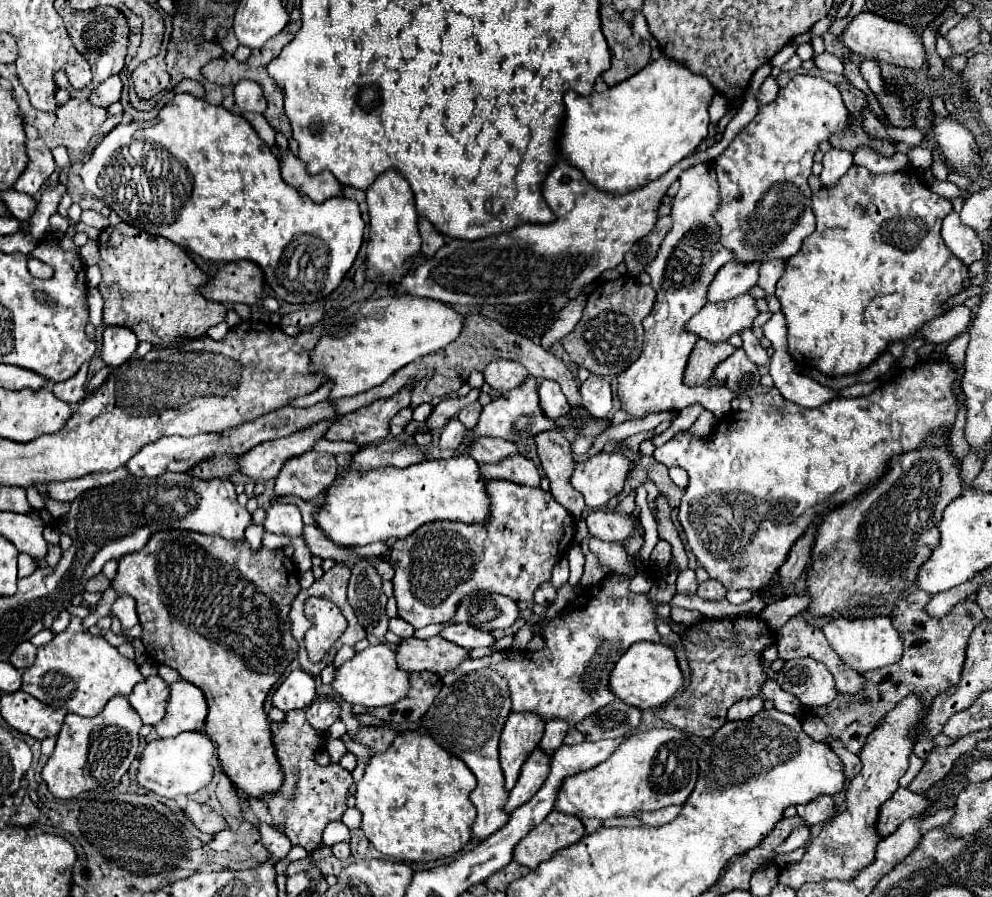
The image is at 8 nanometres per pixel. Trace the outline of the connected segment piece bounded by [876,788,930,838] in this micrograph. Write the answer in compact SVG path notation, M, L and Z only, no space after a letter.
M898 788L894 792L894 796L880 808L878 814L878 822L876 822L876 832L878 836L886 838L888 834L892 834L906 818L912 816L920 816L924 812L928 812L930 808L930 800L926 796L914 794L908 788Z

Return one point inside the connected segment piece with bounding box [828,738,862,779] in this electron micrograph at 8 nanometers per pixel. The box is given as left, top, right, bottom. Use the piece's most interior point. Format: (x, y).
(852, 765)

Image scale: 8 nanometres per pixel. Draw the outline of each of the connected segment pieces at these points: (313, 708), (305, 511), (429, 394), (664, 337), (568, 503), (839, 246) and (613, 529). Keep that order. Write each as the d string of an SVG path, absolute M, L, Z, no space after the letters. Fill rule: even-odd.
M316 696L314 702L306 708L306 714L310 718L310 724L318 732L326 732L340 716L340 702L328 696ZM320 706L320 710L318 710Z
M321 493L315 501L306 502L296 496L275 497L280 503L292 503L300 506L302 510L303 522L305 525L315 524L314 516L320 512L320 506L325 501L325 493Z
M468 314L466 316L466 330L462 330L460 338L456 342L452 342L450 346L446 346L444 350L438 350L438 352L432 352L420 360L414 360L410 364L406 364L404 368L400 368L398 372L394 372L384 384L376 386L376 388L370 388L358 396L350 396L350 398L338 398L338 400L332 400L332 408L338 416L344 416L344 414L350 414L366 404L372 404L374 400L380 400L380 398L390 398L392 394L396 394L406 382L408 378L414 378L418 384L422 384L422 402L430 402L432 398L440 398L448 392L454 392L458 390L470 376L470 372L474 370L484 370L490 362L494 360L514 360L514 362L520 362L538 382L548 378L548 380L554 380L562 386L562 392L566 394L568 402L572 406L580 404L580 392L578 392L578 386L574 382L574 376L572 372L566 368L566 364L556 358L552 352L546 352L542 346L534 344L532 340L516 334L516 332L510 332L508 328L504 328L500 322L496 320L490 320L486 316L480 316L480 314Z
M700 162L682 172L678 178L680 188L672 200L672 228L666 234L656 260L648 266L652 286L656 288L656 304L650 316L644 318L644 348L640 358L618 378L618 396L624 400L624 410L630 418L642 418L650 412L682 410L690 404L704 404L716 418L730 412L734 398L768 393L771 388L758 385L742 394L720 388L720 396L712 396L714 390L706 386L690 388L684 384L684 370L690 352L698 340L696 334L686 330L686 322L708 302L708 288L716 272L734 258L734 252L720 242L718 222L714 212L720 206L720 186L712 162Z
M548 430L536 436L536 448L542 468L550 480L550 492L576 520L580 520L584 510L584 498L572 488L570 476L574 472L574 454L570 452L570 442L558 430Z
M852 166L838 182L834 190L822 188L812 196L812 210L816 216L816 230L806 238L802 244L800 252L788 260L784 276L776 284L776 296L782 304L782 312L786 314L786 326L788 326L788 352L790 356L800 364L800 366L814 366L816 370L828 374L828 376L848 376L848 374L858 374L864 368L868 368L872 362L876 362L884 352L888 352L888 346L894 340L912 340L926 322L942 316L948 312L946 302L960 294L964 290L964 280L968 280L968 266L958 260L944 240L940 238L940 224L946 214L952 212L952 204L942 198L940 194L930 192L926 182L920 178L920 174L912 170L902 170L902 172L892 172L892 174L872 174L866 168ZM858 206L864 206L866 210L860 212Z
M598 510L586 516L586 524L588 524L588 532L594 538L608 540L608 542L620 542L620 540L626 540L634 532L636 518L638 518L636 512L624 516L616 512Z

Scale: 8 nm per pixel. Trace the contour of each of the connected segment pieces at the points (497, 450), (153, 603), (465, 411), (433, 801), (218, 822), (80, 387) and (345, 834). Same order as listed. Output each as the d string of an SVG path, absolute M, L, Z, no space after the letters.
M478 438L478 442L470 442L470 456L480 464L498 464L514 454L518 454L516 444L506 440Z
M160 530L154 532L150 536L150 540L146 542L146 546L138 552L126 554L118 560L118 574L112 580L112 588L116 590L118 596L132 596L136 600L136 608L138 608L138 616L140 616L140 624L144 626L144 634L142 634L142 644L148 652L148 656L158 664L166 664L174 670L180 672L180 676L196 686L200 686L204 690L204 696L208 700L208 718L206 718L206 728L204 732L208 732L208 736L212 738L212 742L216 742L218 746L218 760L222 762L224 772L230 776L230 780L234 782L236 788L244 790L250 798L260 798L266 792L274 792L278 790L278 786L282 786L282 770L278 770L278 760L274 760L274 746L270 746L270 726L268 726L268 716L264 712L264 698L268 696L270 688L274 686L274 682L278 682L278 678L282 676L282 672L278 674L278 670L272 664L264 664L262 658L282 658L284 660L284 672L288 668L288 664L296 658L298 652L298 642L292 638L290 634L290 624L288 624L288 612L290 612L290 604L296 598L300 584L298 584L298 570L294 566L294 562L286 556L284 550L268 550L268 548L260 548L256 554L252 554L248 544L238 544L234 546L234 542L226 542L224 538L218 536L206 536L200 532L190 532L190 530Z
M476 400L476 402L472 402L472 404L468 404L466 408L462 408L462 410L460 410L460 414L458 414L458 420L460 420L460 422L466 426L466 428L470 428L470 426L476 426L480 412L482 412L482 406L480 406L480 402Z
M416 730L396 736L386 752L378 752L358 782L356 808L362 812L362 830L368 842L402 862L430 862L454 856L468 840L476 808L470 792L476 778L454 754L446 752L434 738Z
M194 800L188 802L188 806L186 806L184 812L186 812L186 814L192 818L192 822L194 822L202 832L206 832L206 834L216 834L216 832L228 828L226 820L224 820L222 816L218 816L218 812L214 812L212 808L206 808L204 804L198 804L198 802L194 802Z
M82 366L78 374L66 382L56 382L54 384L54 396L68 402L68 404L78 404L86 396L86 372L88 366Z
M330 822L330 826L326 826L324 830L324 844L326 846L334 846L338 842L350 842L350 830L342 824L342 822Z

